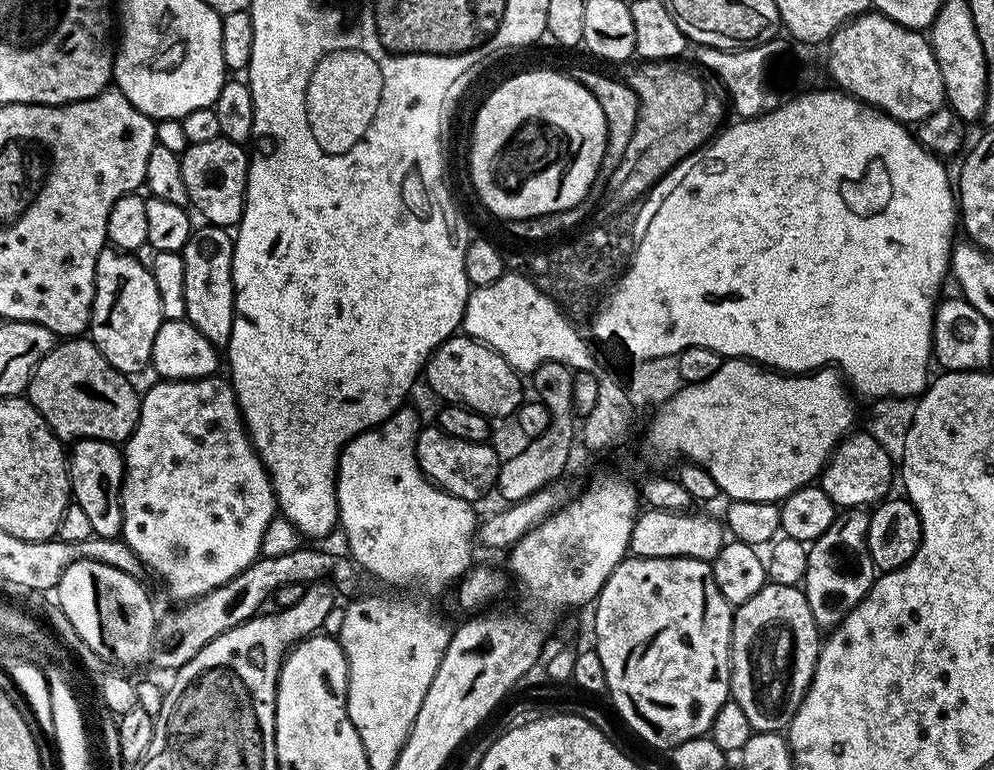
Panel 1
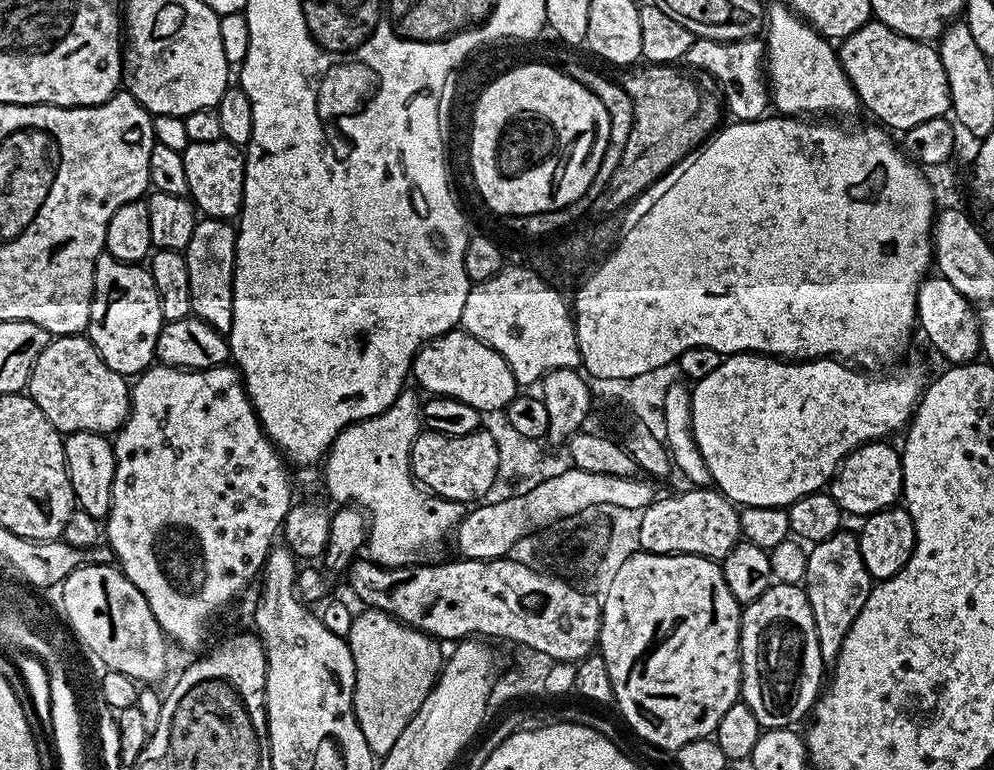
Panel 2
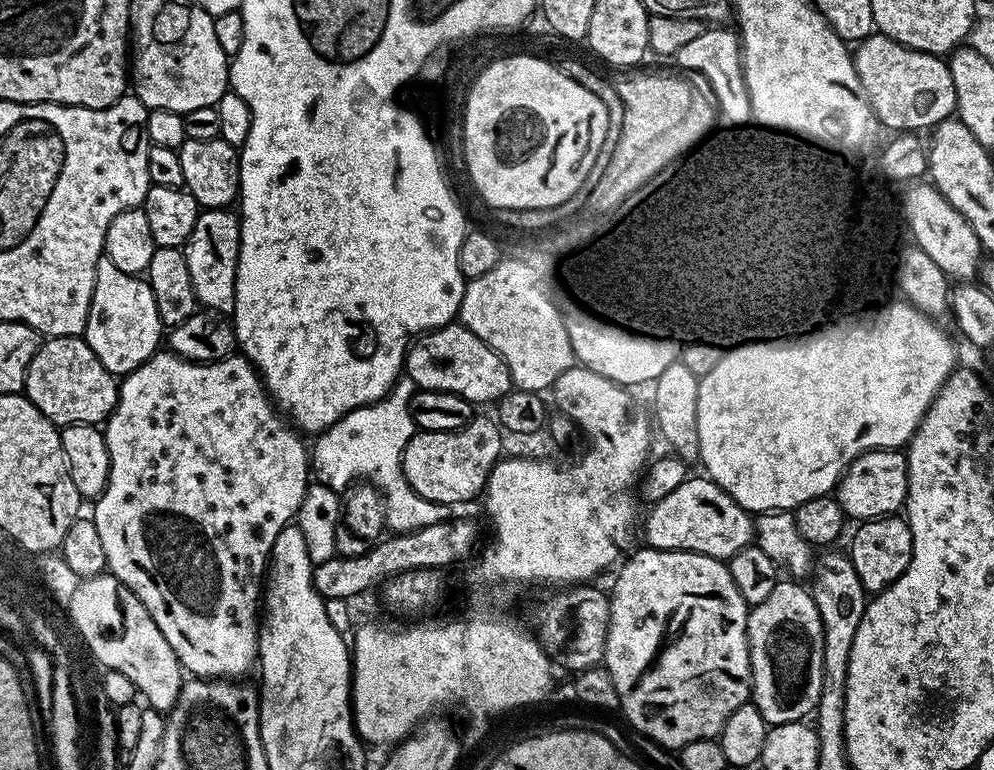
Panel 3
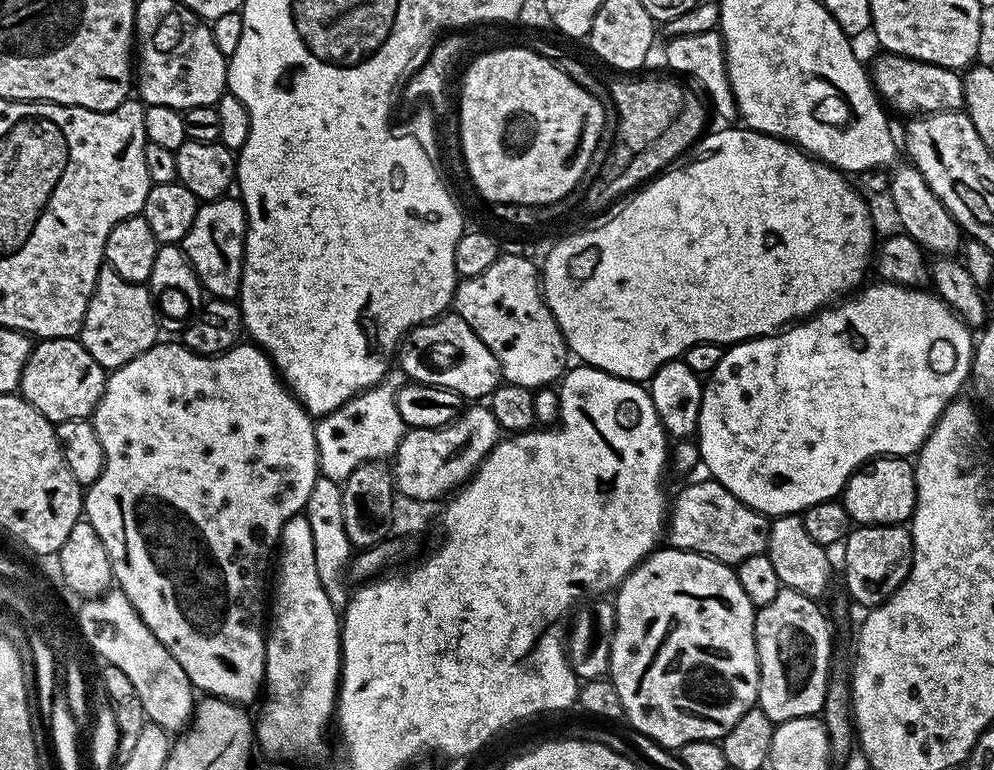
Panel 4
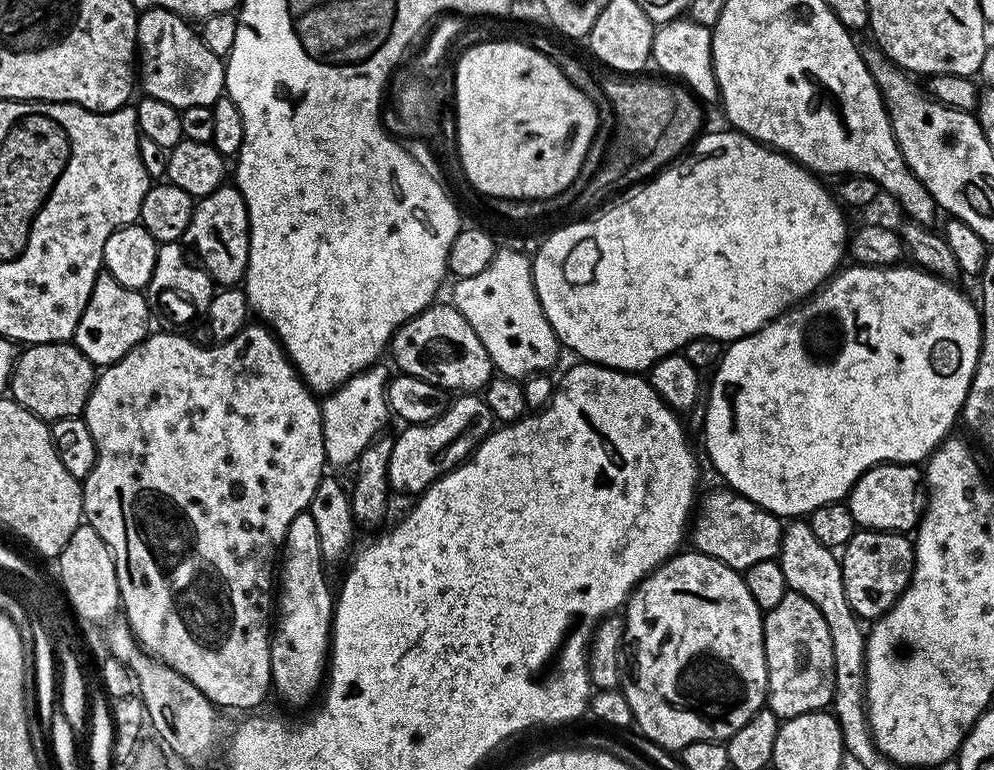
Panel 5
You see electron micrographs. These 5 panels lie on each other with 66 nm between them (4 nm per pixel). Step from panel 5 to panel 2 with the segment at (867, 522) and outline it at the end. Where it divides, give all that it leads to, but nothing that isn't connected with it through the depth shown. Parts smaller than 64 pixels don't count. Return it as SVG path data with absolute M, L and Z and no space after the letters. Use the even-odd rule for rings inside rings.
M874 440L871 444L862 444L842 461L836 469L835 476L832 477L827 485L826 491L838 502L841 513L859 518L873 516L875 512L881 512L883 508L893 507L901 499L904 490L904 467L900 461L901 453L896 452L884 440Z

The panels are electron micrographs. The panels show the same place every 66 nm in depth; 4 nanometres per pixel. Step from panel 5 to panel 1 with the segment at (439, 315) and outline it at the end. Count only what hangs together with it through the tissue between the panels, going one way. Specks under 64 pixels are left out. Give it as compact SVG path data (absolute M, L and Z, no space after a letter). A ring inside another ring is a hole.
M457 334L433 350L428 360L426 380L444 399L444 402L459 401L466 408L472 408L489 418L508 418L515 413L525 399L520 385L521 373L515 372L493 348L479 344L471 336Z

